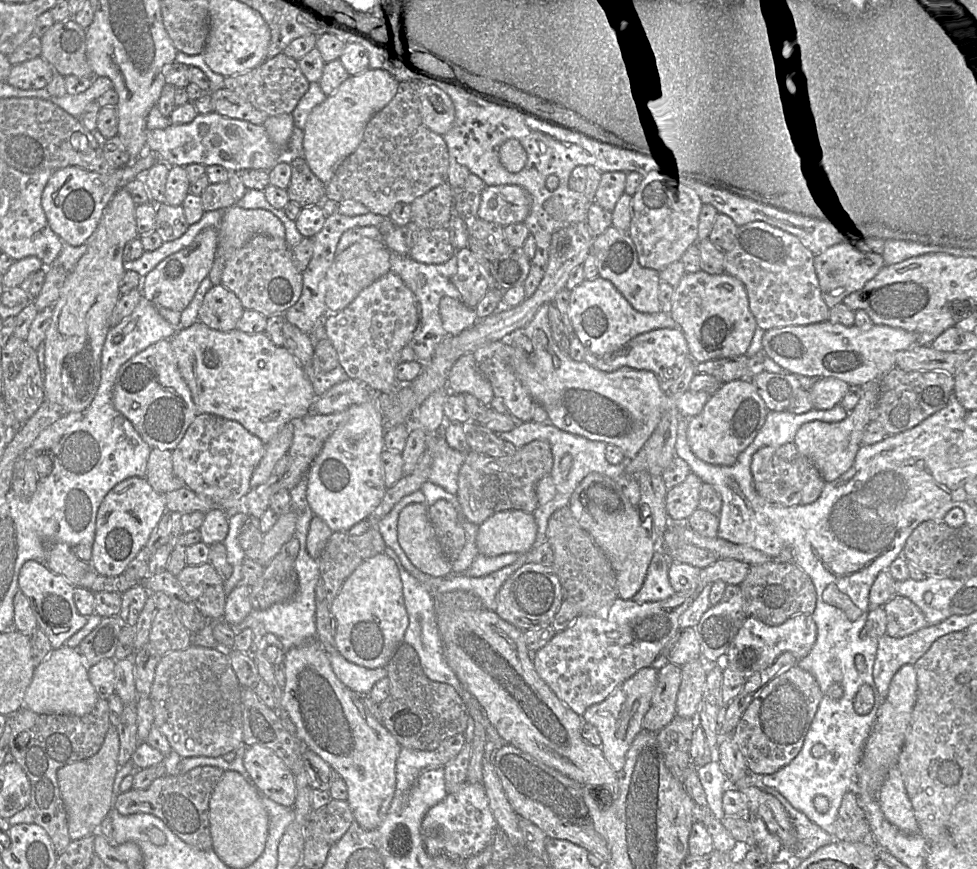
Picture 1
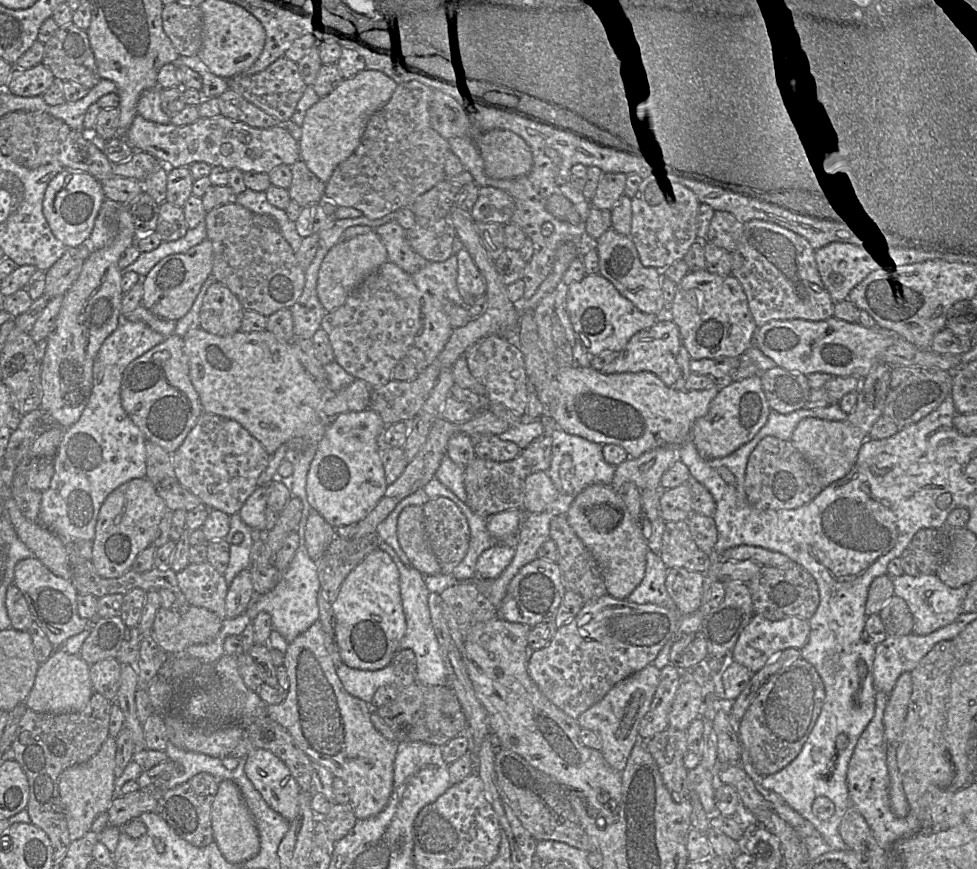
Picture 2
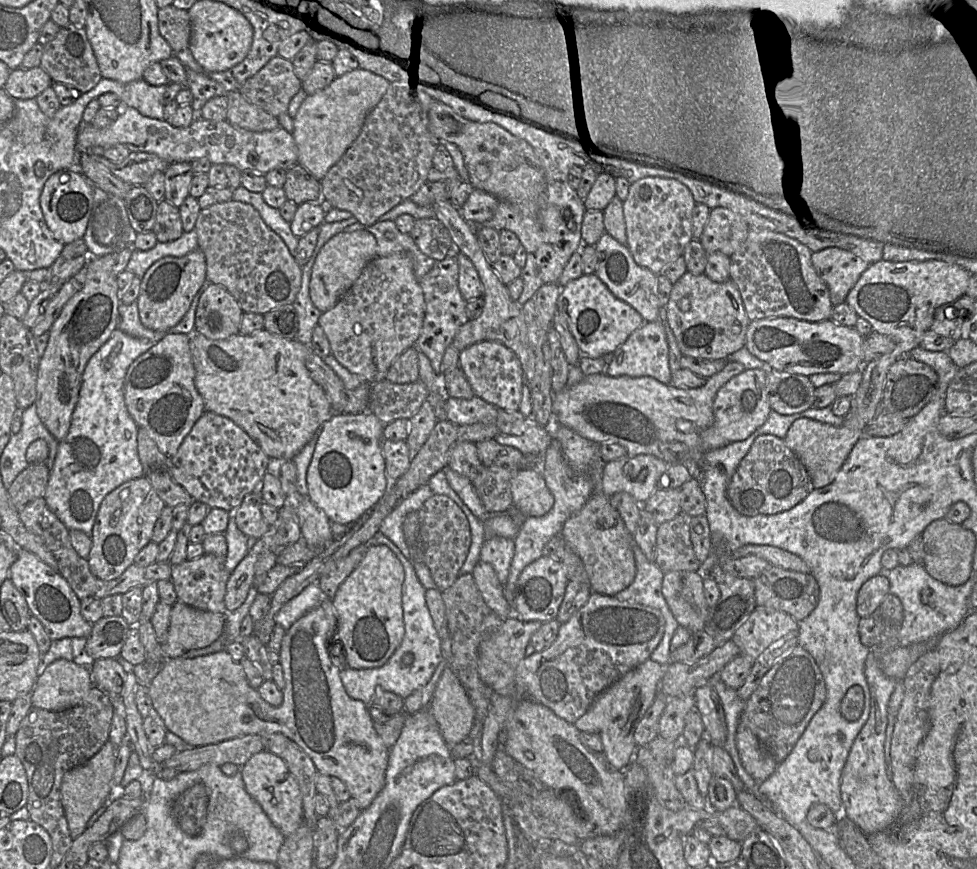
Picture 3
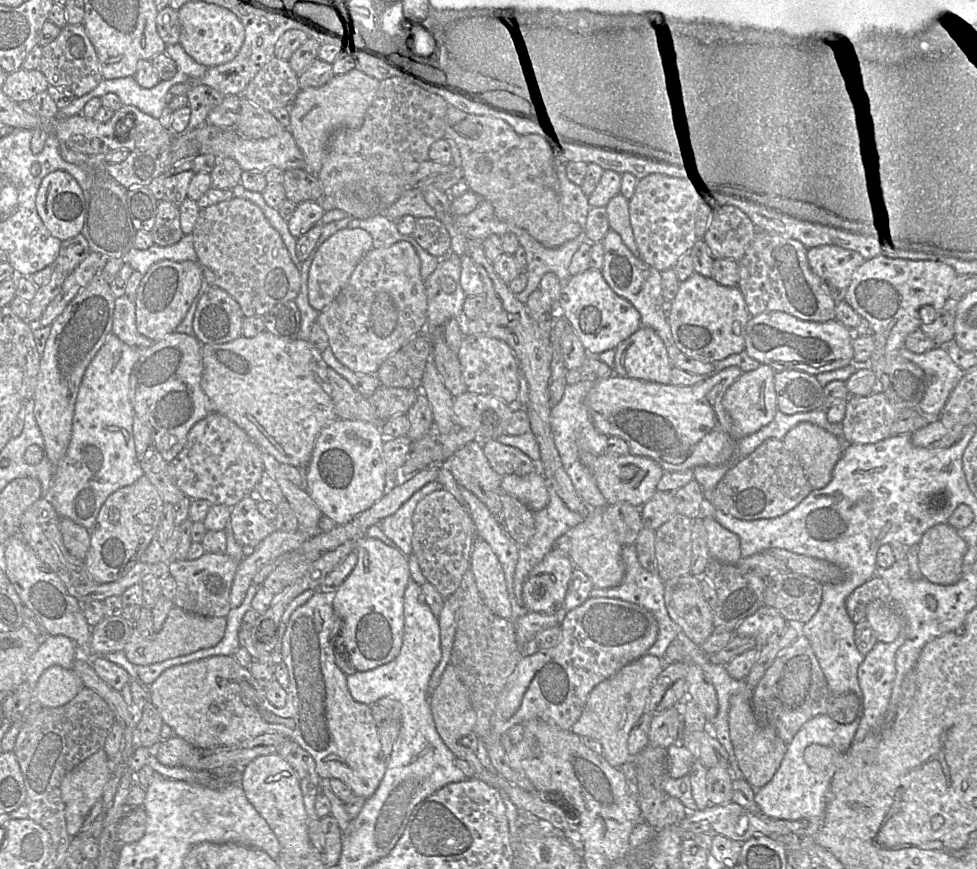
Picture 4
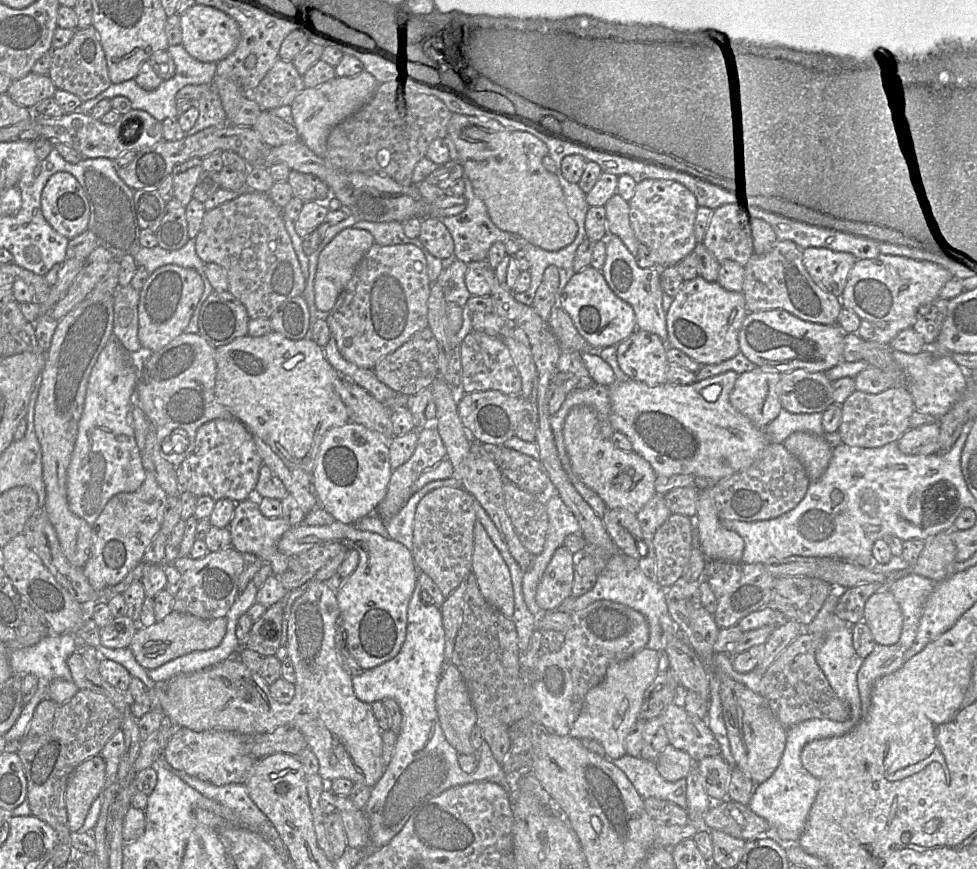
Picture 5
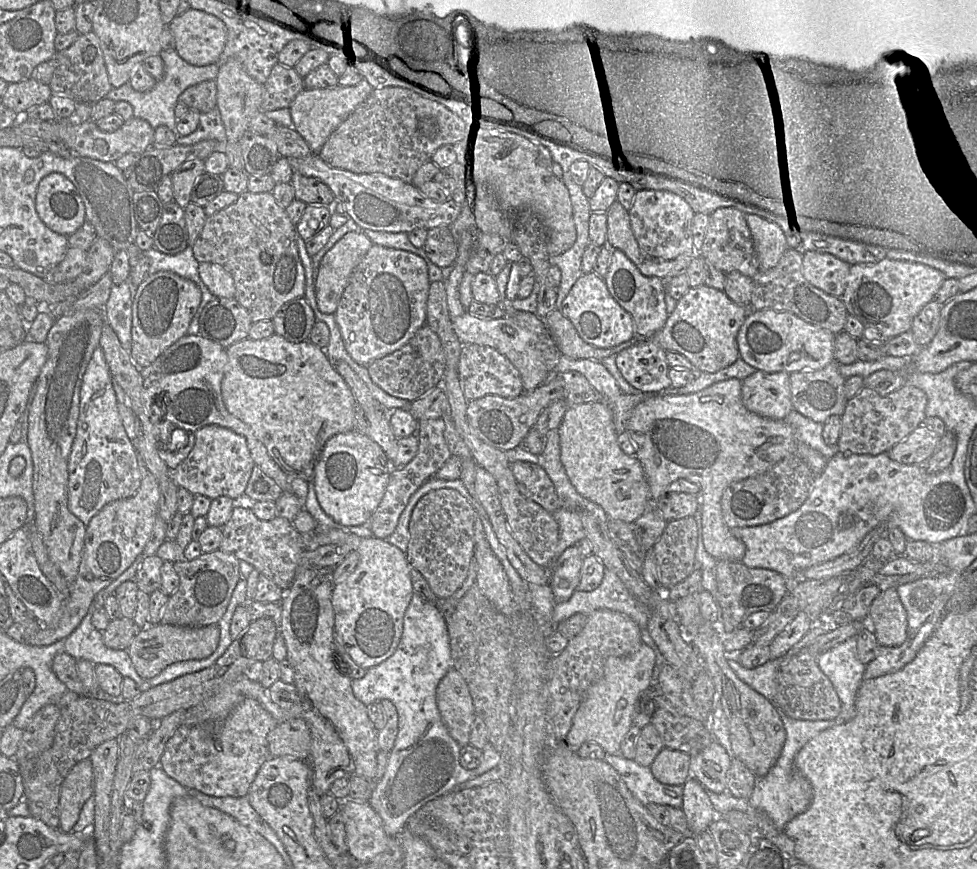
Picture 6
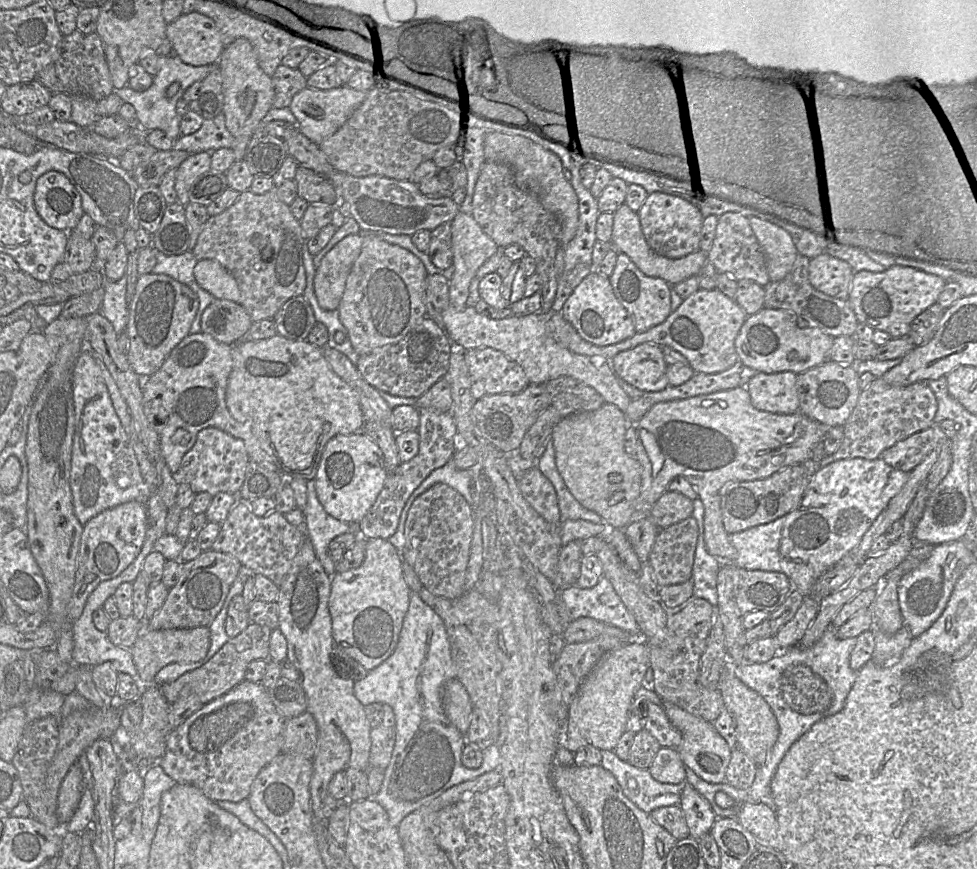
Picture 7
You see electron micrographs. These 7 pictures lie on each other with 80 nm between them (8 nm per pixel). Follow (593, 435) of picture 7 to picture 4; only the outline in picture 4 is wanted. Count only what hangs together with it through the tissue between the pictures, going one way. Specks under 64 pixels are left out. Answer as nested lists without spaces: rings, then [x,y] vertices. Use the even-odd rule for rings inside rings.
[[[580,451],[580,459],[592,472],[607,505],[627,502],[640,508],[657,491],[657,484],[664,473],[662,467],[653,459],[632,453],[620,455],[605,452],[599,455]]]

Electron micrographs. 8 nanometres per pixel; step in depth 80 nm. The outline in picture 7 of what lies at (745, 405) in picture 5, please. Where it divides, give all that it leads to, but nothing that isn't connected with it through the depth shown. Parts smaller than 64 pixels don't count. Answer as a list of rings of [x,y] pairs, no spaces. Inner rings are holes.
[[[791,371],[759,372],[745,387],[755,408],[775,414],[794,414],[800,409],[797,378],[798,374]]]

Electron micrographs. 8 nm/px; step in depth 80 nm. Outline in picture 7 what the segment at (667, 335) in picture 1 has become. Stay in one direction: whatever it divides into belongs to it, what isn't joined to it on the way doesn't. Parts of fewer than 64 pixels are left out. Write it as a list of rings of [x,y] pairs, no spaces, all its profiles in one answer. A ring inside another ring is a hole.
[[[655,343],[639,344],[617,353],[611,360],[615,374],[644,393],[669,386],[667,366],[661,346]]]

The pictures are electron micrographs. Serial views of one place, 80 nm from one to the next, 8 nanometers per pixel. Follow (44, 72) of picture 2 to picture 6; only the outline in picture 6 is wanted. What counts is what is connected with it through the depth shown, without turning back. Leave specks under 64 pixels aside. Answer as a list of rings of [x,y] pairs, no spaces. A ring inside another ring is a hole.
[[[29,78],[9,83],[1,98],[2,103],[21,117],[32,107],[47,103],[52,95],[48,84]]]

